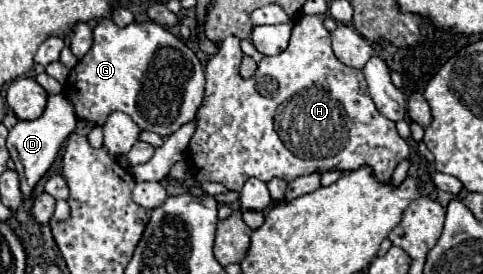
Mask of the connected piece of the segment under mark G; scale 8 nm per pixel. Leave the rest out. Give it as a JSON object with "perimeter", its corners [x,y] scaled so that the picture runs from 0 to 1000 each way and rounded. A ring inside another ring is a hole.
{"perimeter":[[[211,66],[195,102],[195,161],[186,190],[153,248],[149,307],[166,350],[166,372],[149,372],[161,431],[211,460],[228,409],[248,401],[265,416],[290,467],[315,474],[335,504],[360,489],[377,453],[402,438],[422,358],[422,263],[414,219],[377,146],[356,131],[323,80],[273,80],[248,102],[228,66]]]}

